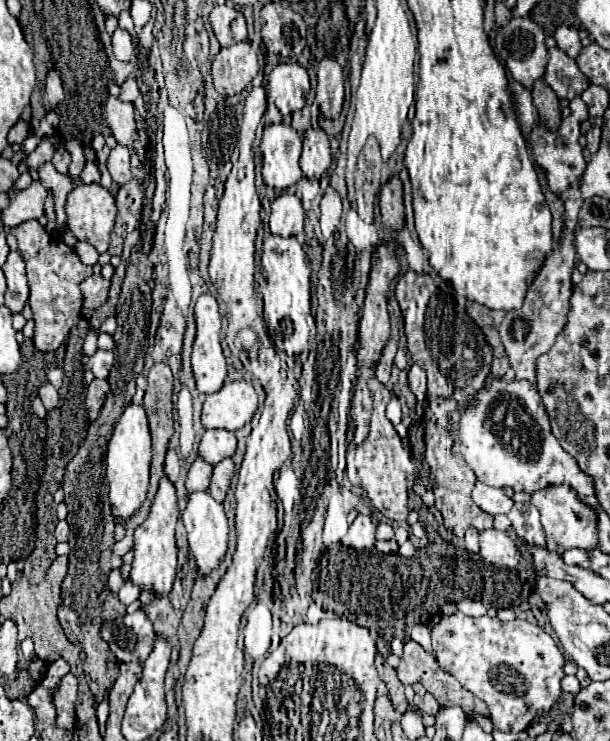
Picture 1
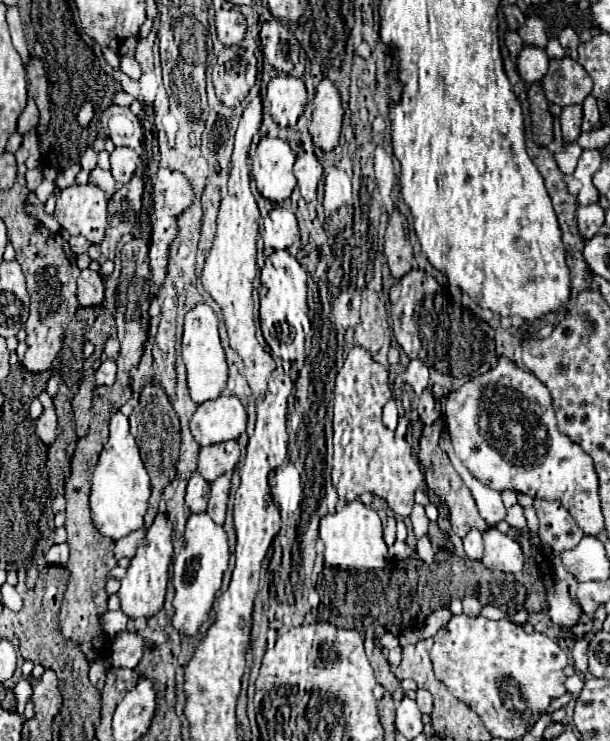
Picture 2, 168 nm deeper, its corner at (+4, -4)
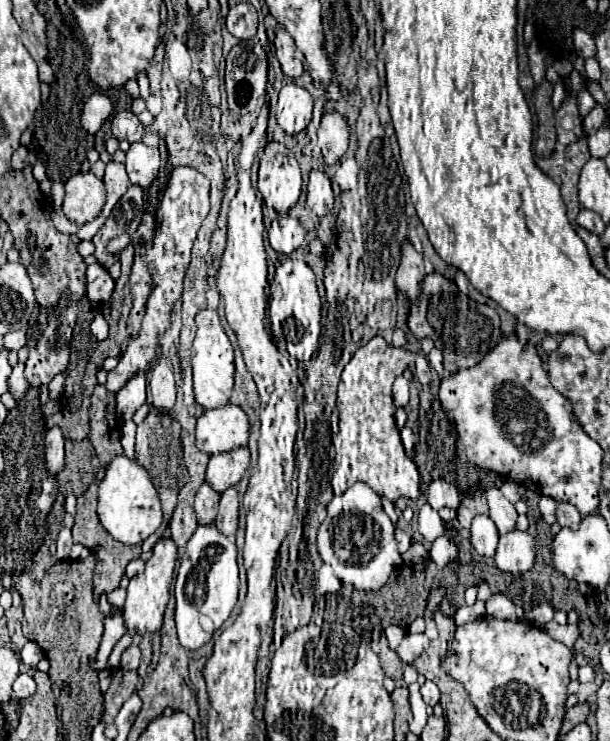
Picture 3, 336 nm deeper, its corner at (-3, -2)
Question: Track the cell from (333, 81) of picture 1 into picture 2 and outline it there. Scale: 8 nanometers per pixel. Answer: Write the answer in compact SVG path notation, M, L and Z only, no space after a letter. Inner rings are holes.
M326 77L316 87L314 115L310 121L310 135L322 151L330 151L338 145L342 127L342 99L336 85Z

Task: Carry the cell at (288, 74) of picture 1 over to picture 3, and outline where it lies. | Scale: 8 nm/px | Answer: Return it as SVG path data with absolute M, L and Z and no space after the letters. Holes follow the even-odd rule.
M287 83L279 91L277 123L285 129L285 133L297 135L312 120L312 109L313 99L311 99L309 91L295 83Z

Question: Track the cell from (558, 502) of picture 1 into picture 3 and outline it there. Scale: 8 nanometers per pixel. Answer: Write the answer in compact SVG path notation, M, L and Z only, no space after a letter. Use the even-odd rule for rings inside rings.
M559 503L559 507L557 507L557 521L559 521L561 527L577 529L577 525L581 521L581 515L571 503Z

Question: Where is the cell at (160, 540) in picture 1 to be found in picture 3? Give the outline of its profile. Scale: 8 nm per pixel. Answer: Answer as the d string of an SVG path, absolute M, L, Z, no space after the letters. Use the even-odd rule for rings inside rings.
M161 539L153 547L153 557L145 563L145 571L129 581L127 601L123 605L123 623L135 633L157 633L163 625L163 613L169 601L169 587L173 581L173 569L177 559L177 547L171 539Z

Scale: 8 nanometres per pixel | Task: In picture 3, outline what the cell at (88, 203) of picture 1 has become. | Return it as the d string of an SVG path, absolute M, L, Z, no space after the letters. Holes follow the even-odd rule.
M91 171L77 173L65 183L65 199L63 213L69 221L85 225L93 221L107 201L105 185Z

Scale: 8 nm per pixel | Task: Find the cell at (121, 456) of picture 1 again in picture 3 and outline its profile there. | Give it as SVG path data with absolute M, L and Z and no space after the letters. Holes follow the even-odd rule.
M119 455L107 467L103 481L99 483L99 519L101 525L123 545L141 545L163 521L161 503L153 483L149 481L147 471L137 465L135 459Z

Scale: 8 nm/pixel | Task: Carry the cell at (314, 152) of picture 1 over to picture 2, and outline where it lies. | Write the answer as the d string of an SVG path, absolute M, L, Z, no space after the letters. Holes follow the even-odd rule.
M302 151L294 163L294 175L298 179L300 193L306 201L316 197L318 183L322 181L322 163L318 161L314 151Z

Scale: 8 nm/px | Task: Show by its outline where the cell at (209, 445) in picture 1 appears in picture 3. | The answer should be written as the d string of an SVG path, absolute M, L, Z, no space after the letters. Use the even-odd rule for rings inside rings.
M239 447L231 453L219 453L209 457L207 465L207 483L213 491L223 493L227 487L233 487L241 481L249 469L249 449Z

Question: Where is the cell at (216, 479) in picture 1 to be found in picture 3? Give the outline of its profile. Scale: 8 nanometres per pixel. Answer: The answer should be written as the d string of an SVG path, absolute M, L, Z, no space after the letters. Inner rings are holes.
M229 487L219 501L219 513L215 519L215 527L227 537L235 535L237 531L237 519L239 519L239 501L237 501L237 489Z

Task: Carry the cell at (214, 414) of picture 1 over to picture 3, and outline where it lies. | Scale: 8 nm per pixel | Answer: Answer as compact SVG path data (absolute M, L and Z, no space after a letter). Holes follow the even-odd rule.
M223 405L209 409L197 419L195 445L207 455L227 453L237 447L245 447L249 441L249 419L237 405Z

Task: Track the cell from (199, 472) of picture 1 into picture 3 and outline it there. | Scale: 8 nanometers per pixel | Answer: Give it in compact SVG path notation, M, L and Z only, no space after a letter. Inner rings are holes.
M203 483L195 495L195 513L197 521L203 525L211 525L219 511L219 493L215 493L207 483Z

